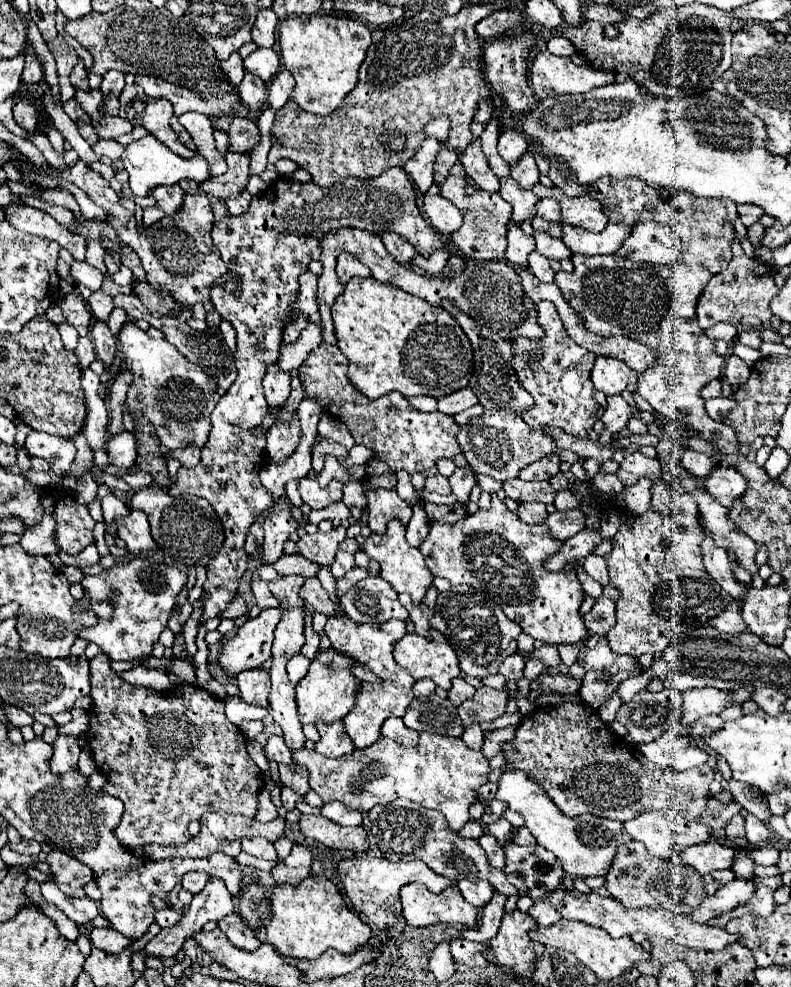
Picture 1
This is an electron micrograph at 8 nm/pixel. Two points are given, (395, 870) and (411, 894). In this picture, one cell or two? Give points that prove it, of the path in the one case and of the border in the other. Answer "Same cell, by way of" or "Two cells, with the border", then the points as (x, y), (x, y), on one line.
Two cells, with the border (403, 917), (400, 891), (404, 885), (413, 882), (423, 883), (430, 893), (438, 894), (442, 893), (446, 887), (456, 883)

